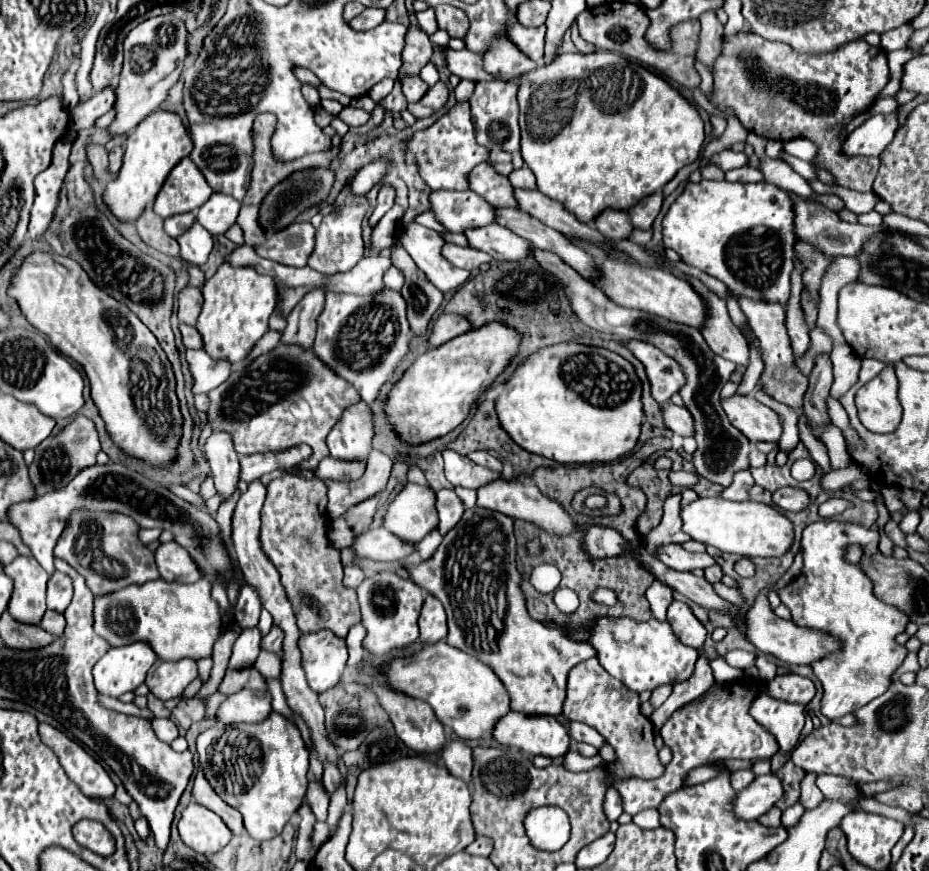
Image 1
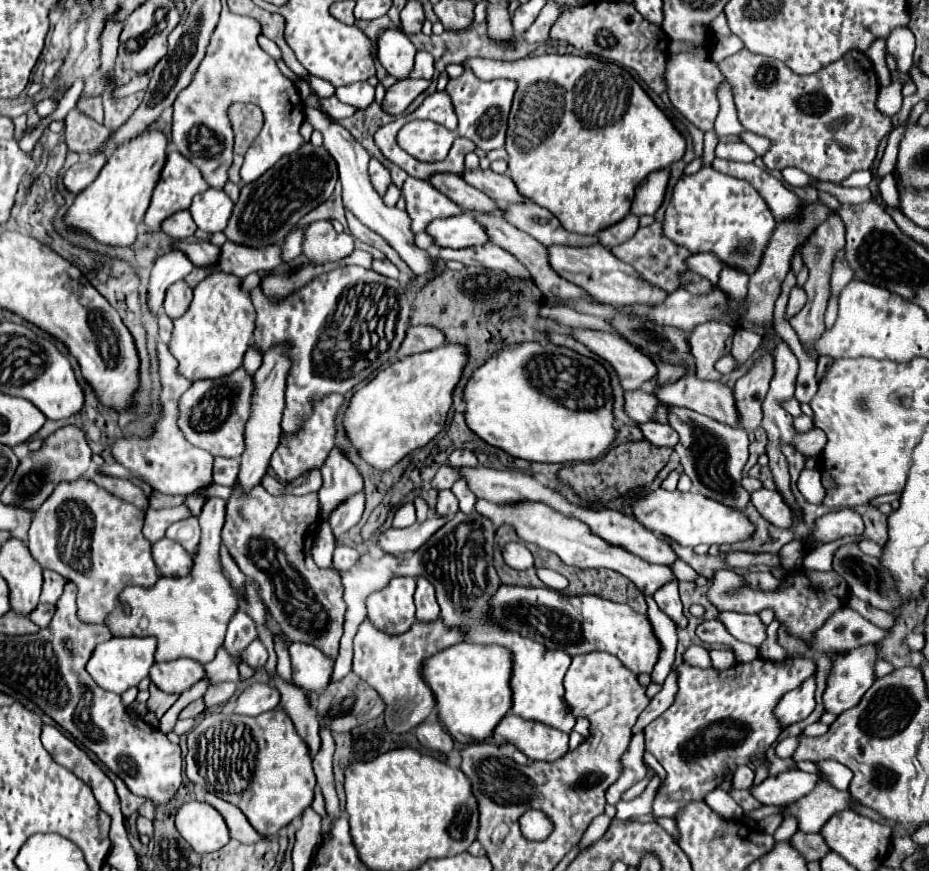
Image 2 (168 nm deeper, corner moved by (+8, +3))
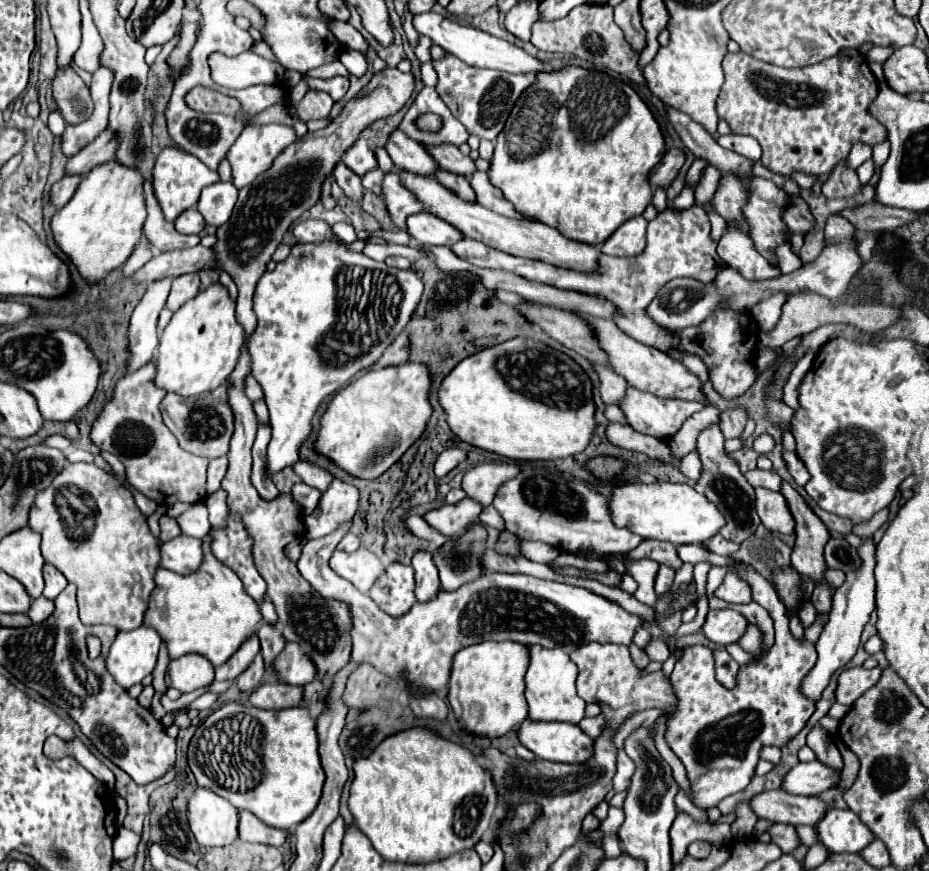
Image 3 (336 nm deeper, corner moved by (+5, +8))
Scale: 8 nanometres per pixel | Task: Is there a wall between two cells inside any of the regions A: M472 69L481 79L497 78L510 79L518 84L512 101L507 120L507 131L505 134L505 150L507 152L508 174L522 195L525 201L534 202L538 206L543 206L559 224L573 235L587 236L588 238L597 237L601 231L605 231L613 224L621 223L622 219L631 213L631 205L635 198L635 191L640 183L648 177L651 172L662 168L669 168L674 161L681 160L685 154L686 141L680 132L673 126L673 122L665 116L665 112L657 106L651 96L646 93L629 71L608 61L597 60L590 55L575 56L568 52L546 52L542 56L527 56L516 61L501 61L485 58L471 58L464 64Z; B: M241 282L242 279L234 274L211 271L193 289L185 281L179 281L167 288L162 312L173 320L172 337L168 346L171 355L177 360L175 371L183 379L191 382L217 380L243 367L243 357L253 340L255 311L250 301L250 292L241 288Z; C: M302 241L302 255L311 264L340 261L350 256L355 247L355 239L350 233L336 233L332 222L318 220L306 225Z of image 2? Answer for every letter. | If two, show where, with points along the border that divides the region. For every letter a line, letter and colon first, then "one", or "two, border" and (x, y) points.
A: one
B: two, border (193, 289), (189, 305), (173, 321)
C: one

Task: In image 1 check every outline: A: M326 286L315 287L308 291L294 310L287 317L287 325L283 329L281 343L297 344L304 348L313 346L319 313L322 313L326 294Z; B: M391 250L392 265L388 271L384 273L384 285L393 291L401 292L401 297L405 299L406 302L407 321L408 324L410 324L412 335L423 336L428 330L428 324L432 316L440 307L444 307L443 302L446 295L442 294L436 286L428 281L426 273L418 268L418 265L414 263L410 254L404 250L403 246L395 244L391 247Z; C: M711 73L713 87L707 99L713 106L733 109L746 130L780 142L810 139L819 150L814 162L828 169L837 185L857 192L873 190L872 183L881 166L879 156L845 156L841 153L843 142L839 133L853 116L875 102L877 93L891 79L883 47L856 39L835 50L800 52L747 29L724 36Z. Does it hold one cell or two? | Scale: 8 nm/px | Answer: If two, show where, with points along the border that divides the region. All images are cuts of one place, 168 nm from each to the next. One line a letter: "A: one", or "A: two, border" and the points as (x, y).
A: one
B: two, border (392, 265), (400, 271), (404, 279), (401, 291)
C: one

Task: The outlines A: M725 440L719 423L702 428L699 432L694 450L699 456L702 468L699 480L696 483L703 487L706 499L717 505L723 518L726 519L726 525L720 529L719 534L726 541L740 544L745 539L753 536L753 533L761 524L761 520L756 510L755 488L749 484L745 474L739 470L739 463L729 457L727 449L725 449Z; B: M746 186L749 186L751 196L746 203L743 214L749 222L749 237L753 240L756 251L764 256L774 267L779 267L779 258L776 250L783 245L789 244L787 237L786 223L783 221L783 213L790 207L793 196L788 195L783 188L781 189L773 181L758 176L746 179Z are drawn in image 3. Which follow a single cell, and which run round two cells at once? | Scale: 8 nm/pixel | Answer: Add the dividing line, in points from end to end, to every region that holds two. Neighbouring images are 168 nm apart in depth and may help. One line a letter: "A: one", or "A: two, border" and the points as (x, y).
A: one
B: one

